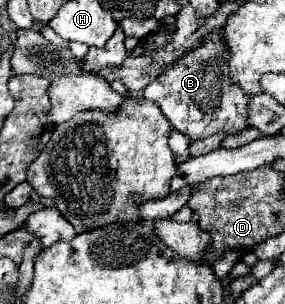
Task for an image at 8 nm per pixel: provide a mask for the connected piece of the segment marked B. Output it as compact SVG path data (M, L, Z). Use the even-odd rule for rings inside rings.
M214 28L214 32L208 32L174 64L160 68L156 80L144 88L144 98L154 100L162 108L162 114L170 120L170 124L190 140L200 140L216 132L234 134L248 128L248 96L242 88L238 88L238 84L232 82L230 48L226 46L222 28Z

